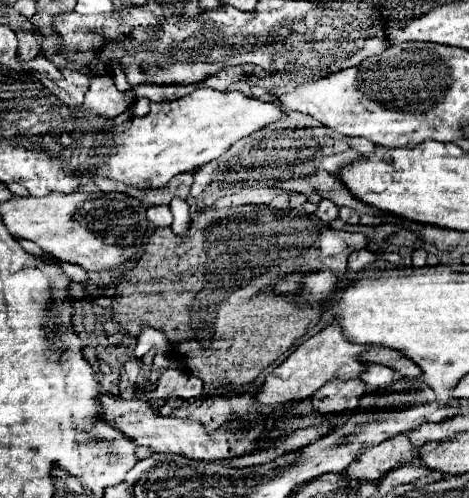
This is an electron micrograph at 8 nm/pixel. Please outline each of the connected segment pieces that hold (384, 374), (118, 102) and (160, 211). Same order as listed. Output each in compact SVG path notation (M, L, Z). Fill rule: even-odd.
M371 365L371 367L365 367L365 371L359 375L359 379L371 389L379 389L379 387L389 385L393 381L393 375L395 375L395 371L387 371L387 367Z
M107 75L107 77L93 77L91 79L91 87L85 93L83 109L89 109L93 113L115 119L131 103L133 103L133 97L129 99L121 91L117 91L117 87L113 85L113 79Z
M167 205L161 207L149 207L147 209L147 219L155 225L155 227L169 227L173 223L173 215L169 211Z

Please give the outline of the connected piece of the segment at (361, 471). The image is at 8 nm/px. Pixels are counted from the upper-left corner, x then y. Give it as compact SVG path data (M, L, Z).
M395 435L369 451L363 451L345 471L347 481L379 481L389 471L407 465L413 459L413 445L407 435Z

